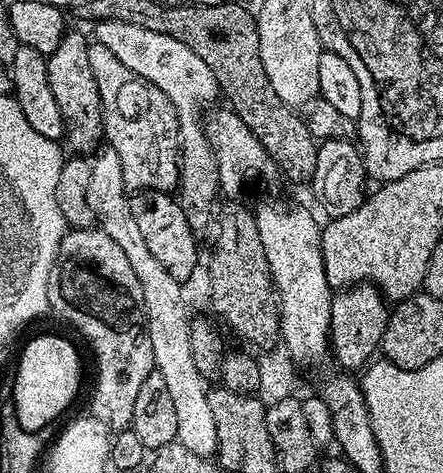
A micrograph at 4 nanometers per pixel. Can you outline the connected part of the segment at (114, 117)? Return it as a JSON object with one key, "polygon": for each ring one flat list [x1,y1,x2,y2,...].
{"polygon":[[96,41,90,43,88,62,92,64,92,77,96,77,100,89,102,133,105,142,116,149,116,157,120,157,127,192,173,192,178,186,179,165,178,118,172,101]]}

